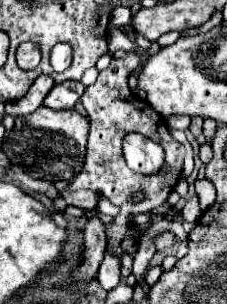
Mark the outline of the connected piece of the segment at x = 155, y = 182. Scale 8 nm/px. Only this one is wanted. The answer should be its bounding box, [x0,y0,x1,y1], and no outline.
[68,53,184,259]

